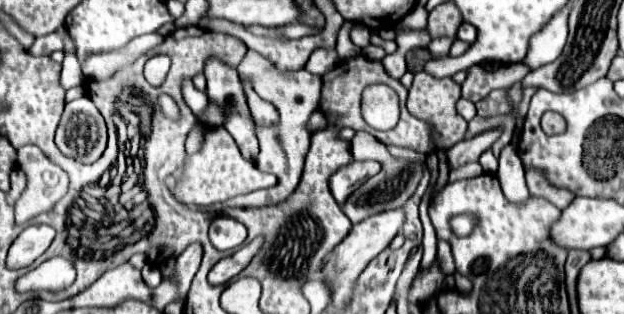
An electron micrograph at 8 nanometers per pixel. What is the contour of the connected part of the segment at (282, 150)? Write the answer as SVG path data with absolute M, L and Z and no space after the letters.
M247 50L247 54L243 56L241 64L237 66L237 72L243 74L249 82L255 84L255 92L263 98L269 100L281 116L281 122L275 128L257 128L257 138L259 138L259 146L261 152L257 156L257 166L261 166L265 172L273 172L277 176L277 184L265 190L257 190L257 192L249 192L245 196L237 196L237 198L229 198L221 204L211 204L209 212L221 212L223 208L261 208L261 206L275 206L279 202L283 202L285 198L289 198L303 174L303 162L305 162L305 154L309 150L311 134L307 132L305 124L309 120L309 116L319 108L319 96L321 96L321 76L303 70L297 70L293 74L281 74L273 68L273 64L263 58L259 52L255 50Z

